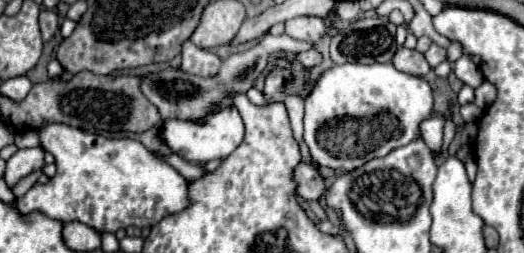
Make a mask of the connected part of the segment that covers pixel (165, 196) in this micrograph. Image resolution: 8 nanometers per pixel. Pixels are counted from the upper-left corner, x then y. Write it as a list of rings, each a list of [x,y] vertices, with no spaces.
[[[63,123],[45,125],[39,131],[41,145],[55,157],[57,173],[49,179],[47,185],[33,185],[23,197],[17,199],[17,209],[21,213],[39,211],[49,219],[57,219],[63,225],[71,221],[85,223],[99,233],[115,233],[117,229],[125,229],[129,225],[137,227],[151,227],[159,223],[163,217],[179,213],[191,205],[189,201],[189,183],[183,175],[179,175],[167,161],[155,157],[147,151],[139,141],[133,139],[105,139],[101,135],[93,135],[81,129],[73,129]]]

